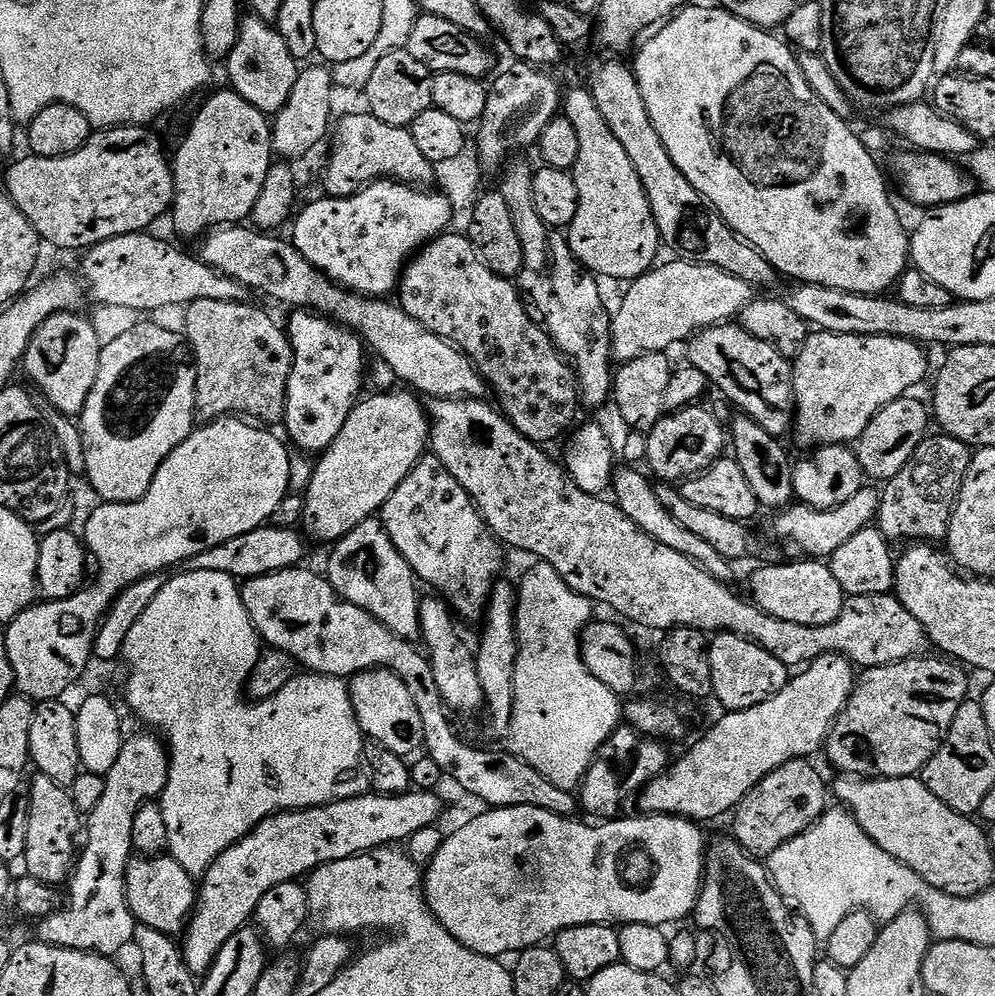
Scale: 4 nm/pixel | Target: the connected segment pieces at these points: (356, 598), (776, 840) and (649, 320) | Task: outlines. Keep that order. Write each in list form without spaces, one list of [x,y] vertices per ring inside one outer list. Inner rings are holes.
[[[376,518],[362,522],[335,541],[333,548],[326,577],[341,599],[368,611],[404,640],[415,641],[420,636],[421,602],[421,597],[416,596],[416,573],[390,542],[383,523]]]
[[[809,759],[791,760],[784,766],[780,766],[778,770],[772,771],[768,778],[758,784],[743,799],[737,809],[735,809],[733,837],[739,844],[747,850],[747,852],[759,860],[766,860],[768,856],[778,847],[792,839],[793,835],[800,835],[806,829],[815,824],[820,817],[827,812],[830,801],[830,790],[826,788],[826,784],[821,774],[811,765]]]
[[[683,258],[662,264],[631,281],[624,301],[611,313],[612,354],[617,361],[642,358],[644,352],[667,353],[668,348],[683,345],[705,328],[735,321],[754,298],[752,285],[726,274],[726,270]]]

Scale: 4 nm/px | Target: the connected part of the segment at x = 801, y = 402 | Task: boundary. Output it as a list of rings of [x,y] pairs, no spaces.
[[[813,331],[809,335],[808,341],[802,346],[800,355],[795,357],[792,365],[792,384],[796,388],[794,397],[794,436],[796,432],[796,440],[804,447],[804,450],[819,448],[825,444],[847,444],[859,440],[862,433],[866,430],[866,426],[870,426],[870,422],[874,418],[874,414],[878,414],[878,410],[882,410],[882,406],[886,406],[890,402],[894,402],[900,396],[909,395],[924,380],[924,375],[928,372],[928,356],[923,347],[914,340],[906,338],[894,338],[893,336],[859,336],[858,334],[834,334],[833,332]]]

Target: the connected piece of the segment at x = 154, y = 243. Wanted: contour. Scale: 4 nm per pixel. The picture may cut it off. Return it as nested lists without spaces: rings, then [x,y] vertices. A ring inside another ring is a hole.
[[[147,231],[122,234],[118,238],[98,242],[83,253],[79,275],[87,299],[89,296],[104,308],[125,308],[128,312],[183,309],[199,300],[244,302],[249,299],[249,289],[243,288],[238,281],[223,276],[195,255],[187,256],[182,249],[148,235],[152,234]]]

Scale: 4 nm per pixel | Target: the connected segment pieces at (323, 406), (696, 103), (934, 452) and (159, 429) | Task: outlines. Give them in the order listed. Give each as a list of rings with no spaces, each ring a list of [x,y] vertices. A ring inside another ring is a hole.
[[[296,310],[291,315],[286,331],[292,344],[292,369],[286,386],[282,428],[288,431],[287,439],[302,451],[323,454],[338,438],[342,426],[346,426],[346,418],[350,418],[361,399],[366,345],[350,329],[319,314]]]
[[[685,6],[649,36],[652,37],[639,45],[641,48],[636,56],[634,71],[642,90],[642,102],[646,102],[646,110],[650,114],[650,122],[654,122],[654,130],[658,130],[658,138],[662,138],[662,146],[666,146],[674,166],[682,170],[690,186],[703,194],[705,201],[716,209],[716,213],[736,231],[737,236],[747,244],[753,244],[781,277],[789,276],[792,282],[830,286],[834,290],[846,290],[863,296],[878,296],[895,289],[900,277],[910,267],[909,229],[904,229],[904,224],[888,197],[888,184],[876,165],[879,164],[877,157],[872,156],[866,146],[862,146],[857,129],[852,129],[845,117],[834,114],[834,110],[830,110],[830,106],[826,106],[826,102],[822,102],[822,98],[818,98],[818,94],[810,90],[810,82],[806,82],[802,74],[797,53],[779,35],[757,28],[755,24],[730,14],[722,6]]]
[[[943,434],[929,435],[914,450],[910,462],[883,485],[880,493],[878,527],[889,542],[947,541],[952,512],[960,497],[973,449]]]
[[[136,324],[100,349],[98,378],[78,417],[84,439],[84,476],[88,484],[109,504],[129,504],[150,490],[154,474],[166,458],[193,432],[196,414],[196,366],[187,339],[160,324]]]

